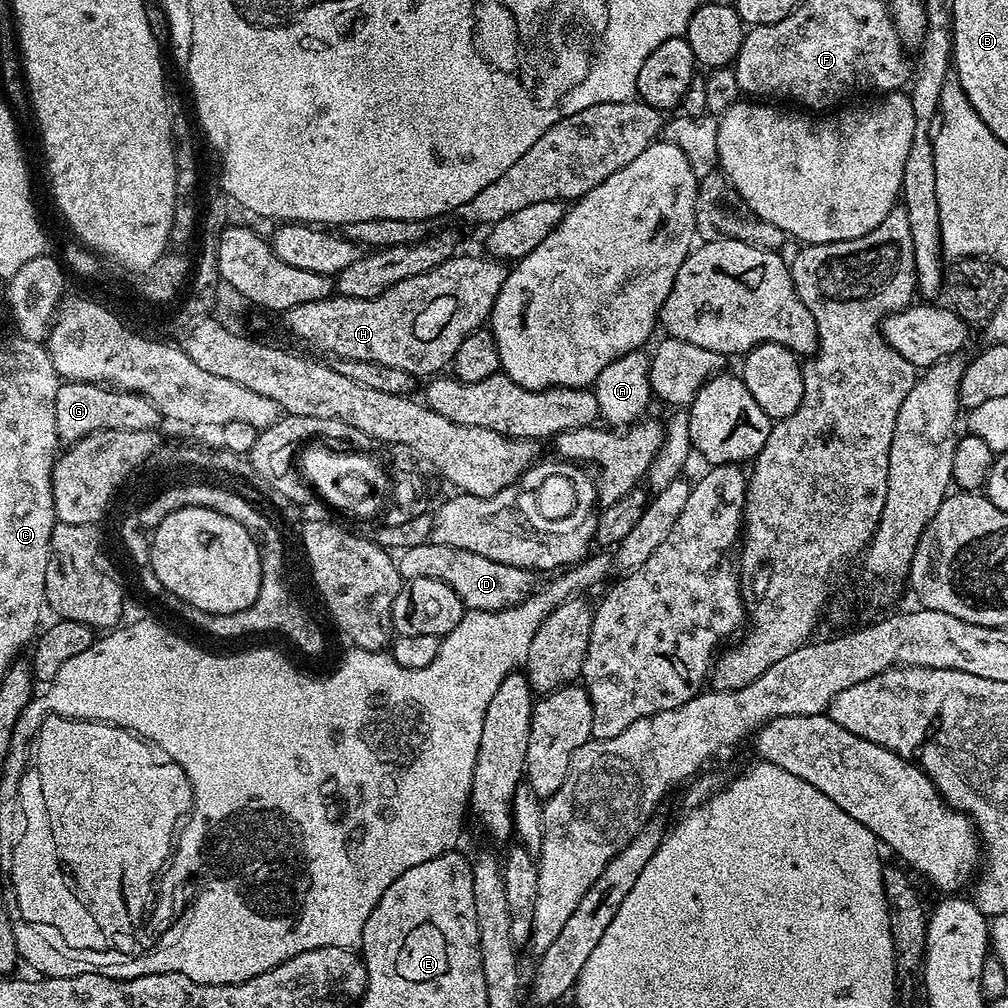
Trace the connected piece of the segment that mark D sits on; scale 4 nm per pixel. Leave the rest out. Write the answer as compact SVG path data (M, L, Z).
M431 542L403 549L396 561L401 579L405 581L416 578L440 579L446 586L453 588L465 609L468 610L497 612L509 608L511 604L519 604L524 597L531 596L538 584L537 577L533 573L522 570L518 566L490 562L490 558L482 558L482 554Z

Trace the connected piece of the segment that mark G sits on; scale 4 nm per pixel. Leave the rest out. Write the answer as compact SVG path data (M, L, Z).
M69 380L61 383L58 394L54 398L54 426L58 438L65 445L74 444L77 440L86 438L95 432L117 428L118 430L146 430L155 429L156 423L161 423L160 412L153 404L136 392L121 392L119 388L109 388L102 384L87 384L86 382L74 382Z

